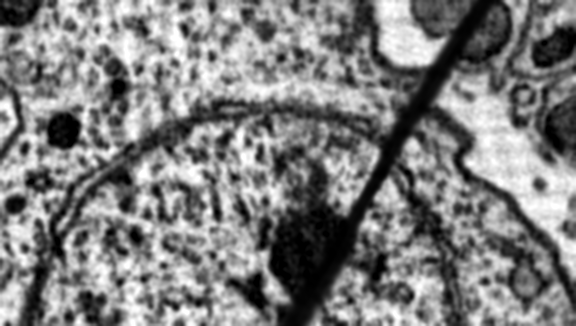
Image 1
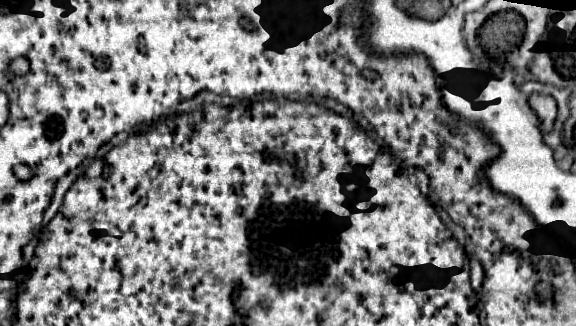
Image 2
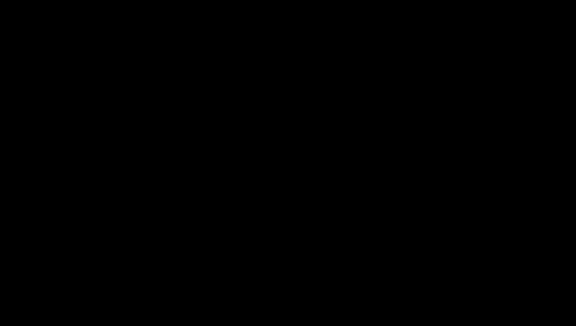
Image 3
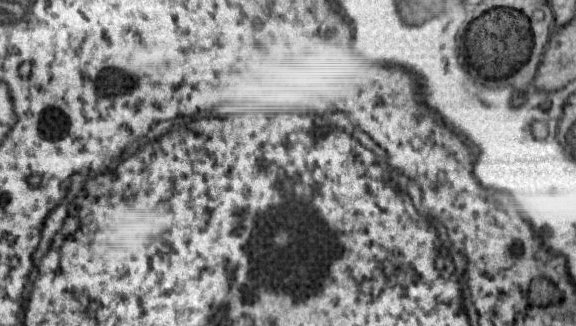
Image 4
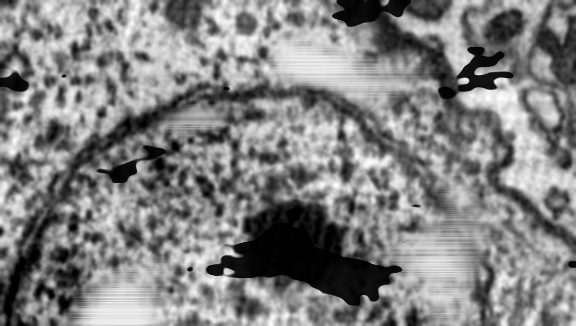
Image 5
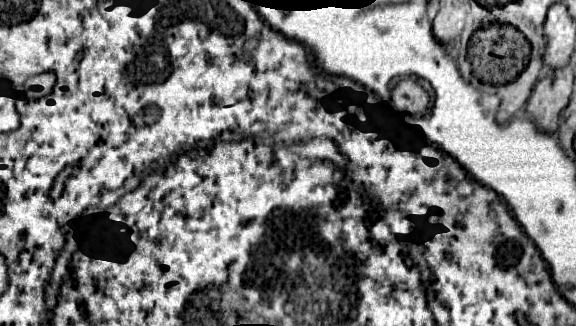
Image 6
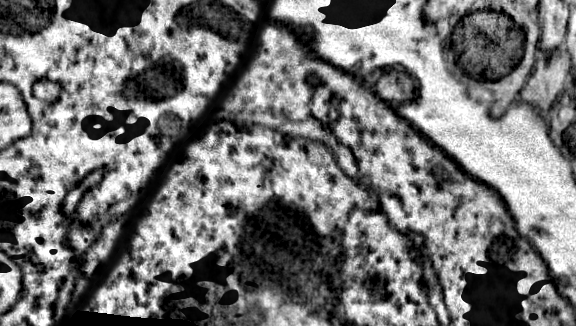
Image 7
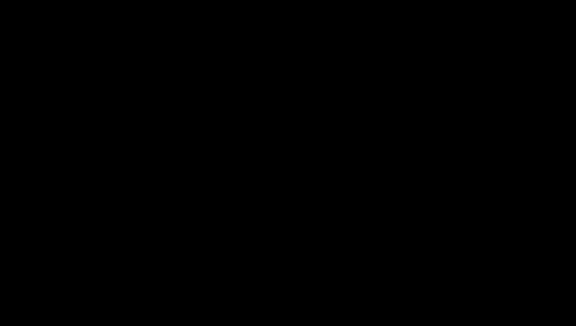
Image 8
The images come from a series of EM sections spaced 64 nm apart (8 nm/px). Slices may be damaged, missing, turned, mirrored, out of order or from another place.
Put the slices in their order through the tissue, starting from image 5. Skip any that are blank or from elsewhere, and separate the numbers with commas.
5, 2, 1, 4, 7, 6

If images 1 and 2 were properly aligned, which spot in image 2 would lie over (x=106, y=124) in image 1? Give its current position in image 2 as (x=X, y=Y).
(x=96, y=119)

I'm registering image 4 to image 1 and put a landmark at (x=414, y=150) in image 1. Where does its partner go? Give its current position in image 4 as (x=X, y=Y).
(x=435, y=160)

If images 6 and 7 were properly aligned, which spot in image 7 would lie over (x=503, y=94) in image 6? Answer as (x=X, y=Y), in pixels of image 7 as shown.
(x=494, y=88)

